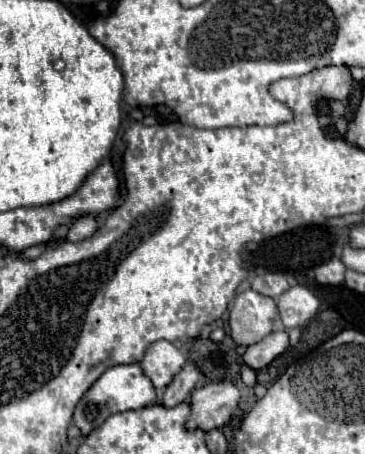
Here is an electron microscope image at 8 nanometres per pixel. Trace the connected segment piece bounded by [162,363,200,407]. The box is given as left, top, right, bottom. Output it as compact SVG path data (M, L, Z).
M188 363L176 377L174 381L168 385L166 393L164 393L164 399L162 399L162 405L164 407L176 407L184 401L190 399L190 393L196 385L196 381L200 379L200 371L194 363Z

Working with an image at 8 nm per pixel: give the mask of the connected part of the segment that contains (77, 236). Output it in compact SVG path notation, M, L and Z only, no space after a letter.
M86 215L86 217L80 217L72 227L70 227L70 233L64 241L82 241L82 239L88 239L92 237L92 233L98 229L98 219L94 215Z

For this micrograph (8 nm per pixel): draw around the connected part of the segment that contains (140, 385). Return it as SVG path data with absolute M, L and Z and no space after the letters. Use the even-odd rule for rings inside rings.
M130 363L130 365L114 365L110 369L106 369L96 383L84 393L84 397L78 401L76 409L74 409L74 425L80 429L82 437L86 437L88 433L92 433L94 429L98 429L110 415L114 413L122 413L122 411L130 411L130 409L142 409L142 407L150 407L156 403L156 391L152 381L144 375L140 363Z

